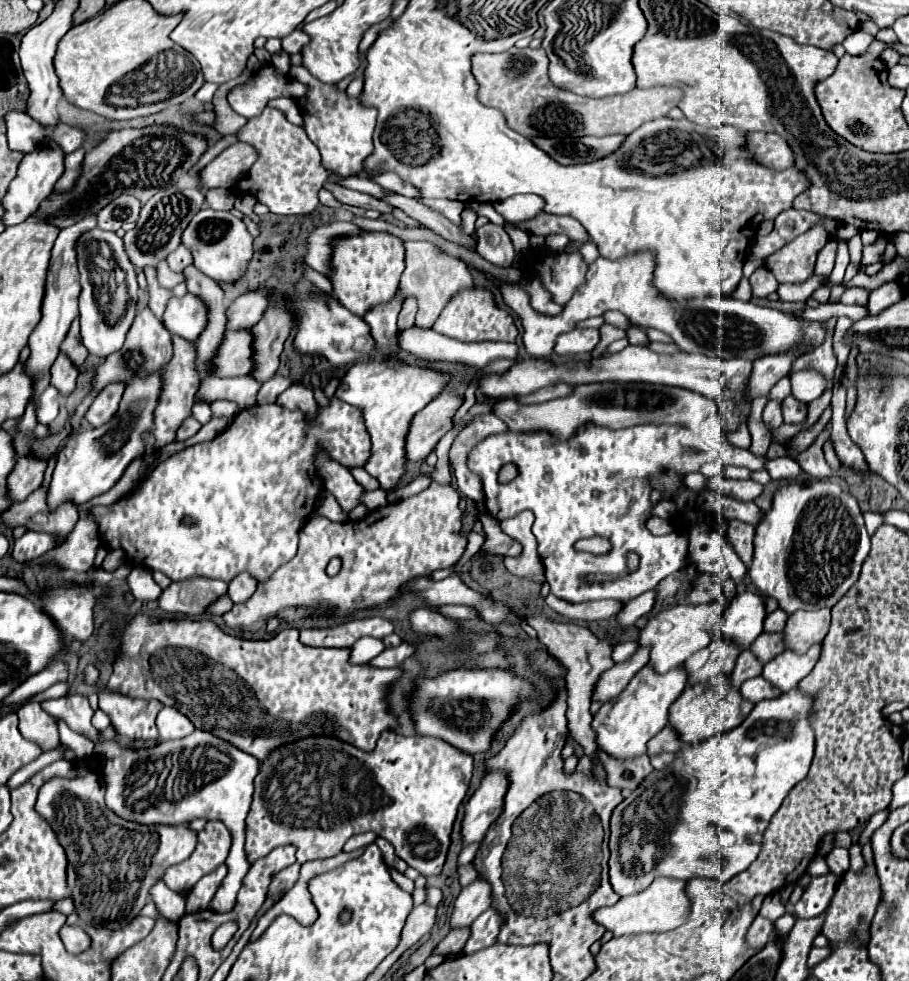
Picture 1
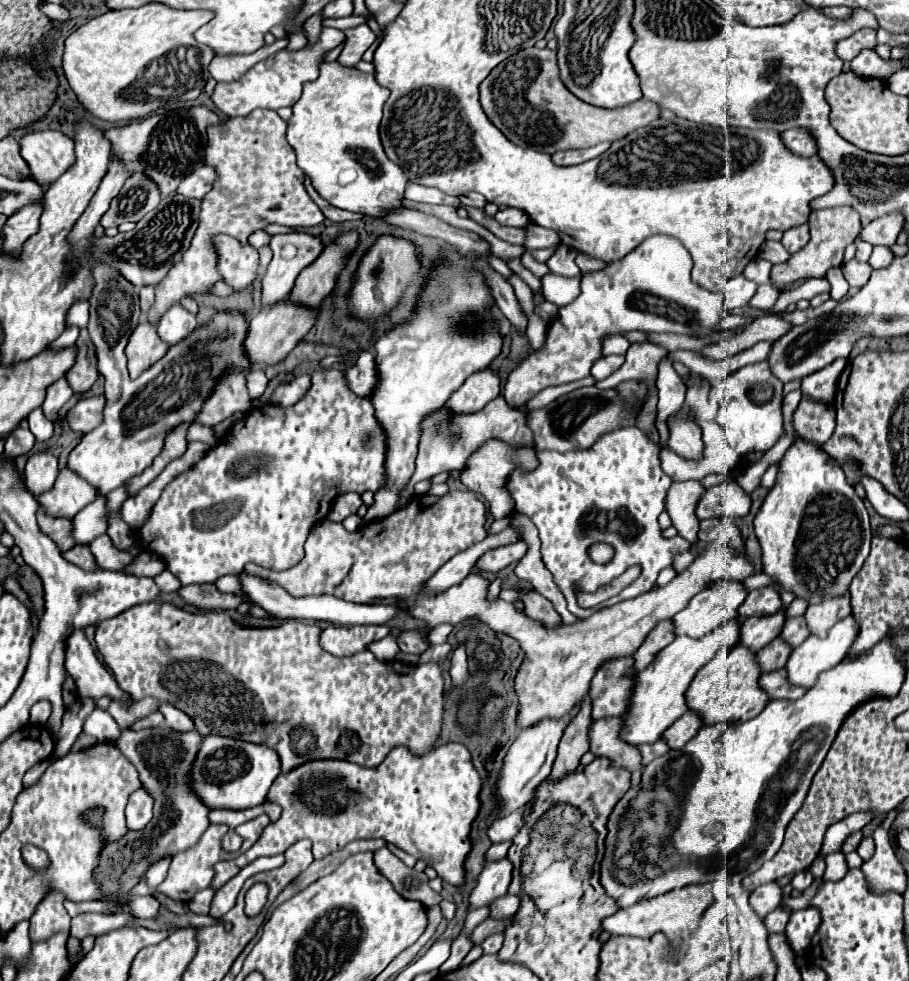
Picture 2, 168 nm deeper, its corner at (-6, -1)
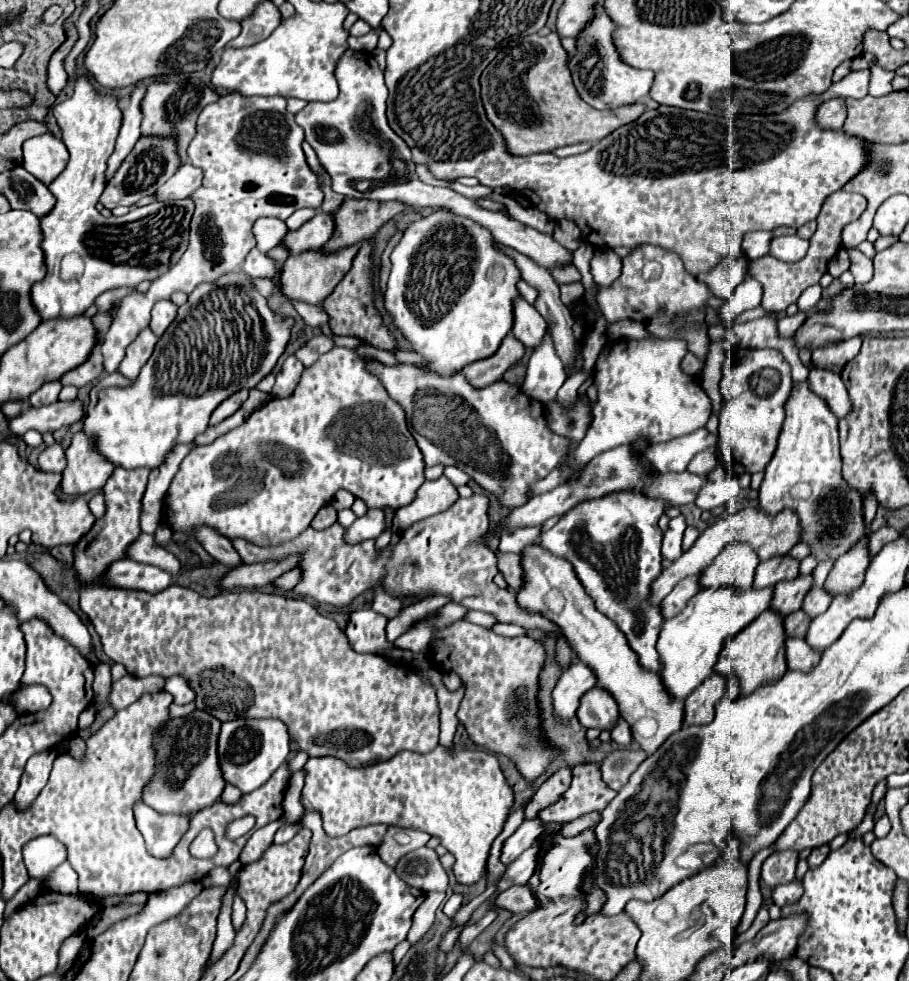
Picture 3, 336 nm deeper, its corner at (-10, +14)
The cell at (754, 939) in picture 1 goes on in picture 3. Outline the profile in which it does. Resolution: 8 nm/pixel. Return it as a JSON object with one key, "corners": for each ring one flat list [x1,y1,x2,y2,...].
{"corners":[[786,883,786,885,778,885,774,891,772,891,772,897,774,897,774,903,782,909,786,905,792,905,800,899,802,895,802,885,800,883]]}

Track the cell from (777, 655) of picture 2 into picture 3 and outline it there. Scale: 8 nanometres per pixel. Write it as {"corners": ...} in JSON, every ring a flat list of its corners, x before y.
{"corners":[[794,611,784,617,784,631,786,637,804,637,810,625,810,617,802,611]]}

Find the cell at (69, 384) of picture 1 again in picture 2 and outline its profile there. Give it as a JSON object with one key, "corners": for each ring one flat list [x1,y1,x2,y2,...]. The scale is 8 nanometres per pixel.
{"corners":[[60,378,56,384,52,384,46,390,46,400,40,406,44,410,44,416,48,416,48,420,54,420,58,410,68,402,70,396,72,396,72,388,68,388,68,382,64,378]]}

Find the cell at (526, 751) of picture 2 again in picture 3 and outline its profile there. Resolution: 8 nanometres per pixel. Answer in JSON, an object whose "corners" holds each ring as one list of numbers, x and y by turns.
{"corners":[[574,661,562,677,558,679,554,691,552,691,552,707,554,715,560,719,562,725,570,723,570,719,576,717,576,709,580,705,580,697,596,685,594,673,584,665,582,661]]}

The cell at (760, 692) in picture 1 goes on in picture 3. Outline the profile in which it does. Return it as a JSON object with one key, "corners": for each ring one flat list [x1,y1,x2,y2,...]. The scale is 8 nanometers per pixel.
{"corners":[[786,639,786,661,790,671,808,673,812,667,818,665,820,653,814,651,804,639]]}

